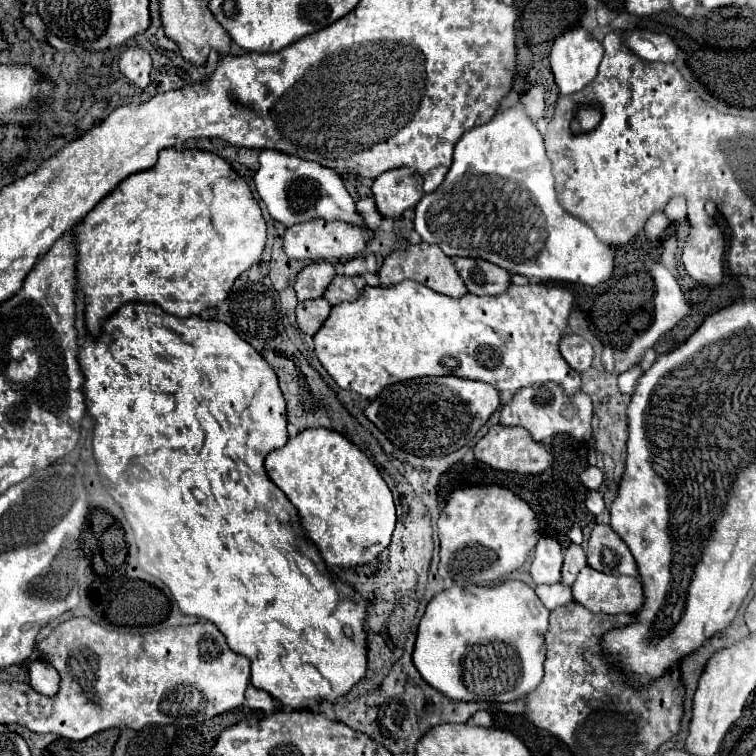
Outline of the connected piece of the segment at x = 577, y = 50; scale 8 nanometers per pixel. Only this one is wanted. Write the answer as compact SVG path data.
M574 28L574 30L568 30L564 34L560 34L552 48L550 48L550 68L554 72L554 80L560 88L560 94L574 94L578 90L582 90L584 86L588 86L596 74L598 74L598 66L600 66L600 60L602 60L602 54L604 54L604 48L602 48L602 42L598 42L588 30L584 28Z

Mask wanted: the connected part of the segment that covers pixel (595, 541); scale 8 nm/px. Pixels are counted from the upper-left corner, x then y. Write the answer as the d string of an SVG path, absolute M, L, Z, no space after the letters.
M596 524L586 548L588 566L604 572L604 574L626 574L626 576L638 576L634 568L634 558L628 550L628 546L610 530L608 524Z

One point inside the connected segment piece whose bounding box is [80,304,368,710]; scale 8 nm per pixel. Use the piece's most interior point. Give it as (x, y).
(186, 411)

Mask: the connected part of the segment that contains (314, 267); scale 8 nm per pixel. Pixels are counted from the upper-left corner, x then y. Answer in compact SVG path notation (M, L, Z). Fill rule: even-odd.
M312 262L304 266L294 282L294 290L298 300L320 298L334 278L334 266L330 262Z

